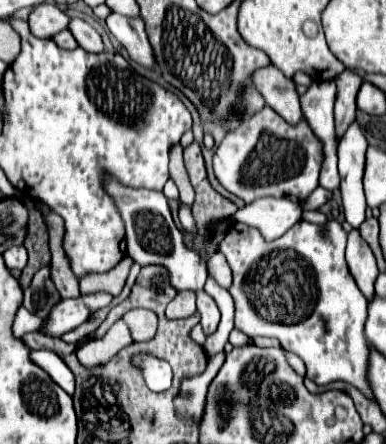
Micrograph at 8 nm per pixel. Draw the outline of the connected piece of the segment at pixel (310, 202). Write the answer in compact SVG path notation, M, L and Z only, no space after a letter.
M317 187L317 189L301 203L301 207L303 207L303 209L319 209L319 207L325 205L329 199L333 199L333 193L327 191L327 189L323 189L323 187Z

